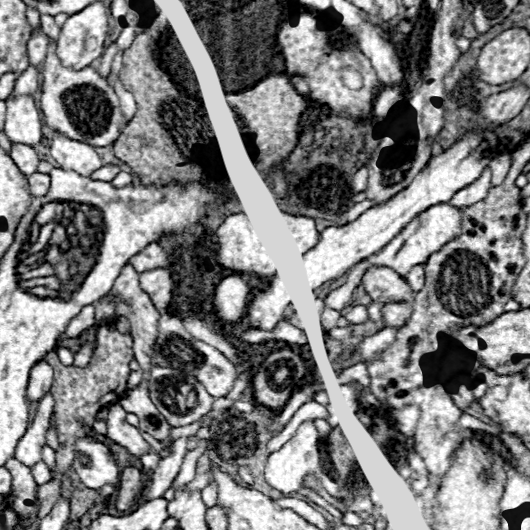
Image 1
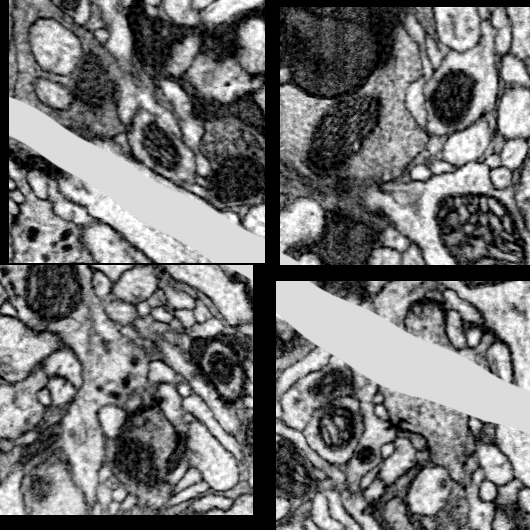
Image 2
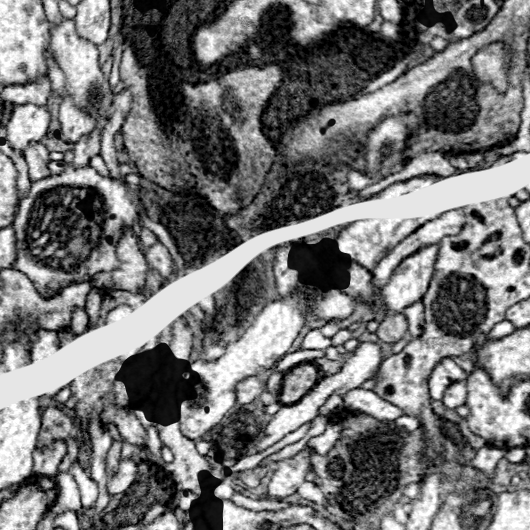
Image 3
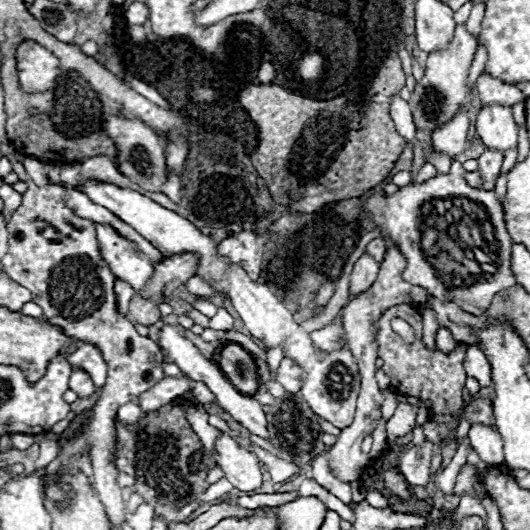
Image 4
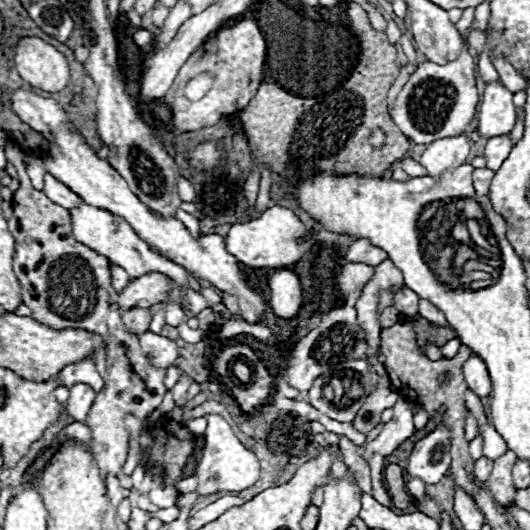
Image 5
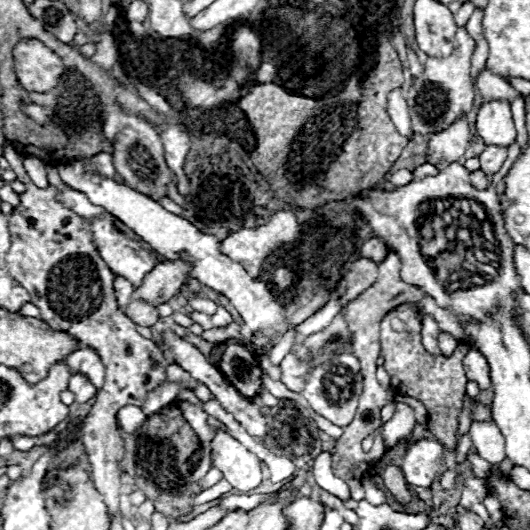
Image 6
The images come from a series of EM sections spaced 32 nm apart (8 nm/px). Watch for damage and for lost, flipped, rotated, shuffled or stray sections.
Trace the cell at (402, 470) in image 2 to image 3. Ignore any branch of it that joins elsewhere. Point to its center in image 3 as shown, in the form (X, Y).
(131, 432)

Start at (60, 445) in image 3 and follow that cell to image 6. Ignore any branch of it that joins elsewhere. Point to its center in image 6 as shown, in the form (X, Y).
(487, 437)

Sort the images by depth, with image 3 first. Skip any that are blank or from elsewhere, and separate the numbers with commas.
3, 4, 6, 2, 1, 5

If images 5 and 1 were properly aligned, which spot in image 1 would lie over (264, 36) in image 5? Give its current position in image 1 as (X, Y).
(279, 28)

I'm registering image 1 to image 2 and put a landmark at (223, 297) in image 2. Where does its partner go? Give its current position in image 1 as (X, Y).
(274, 304)

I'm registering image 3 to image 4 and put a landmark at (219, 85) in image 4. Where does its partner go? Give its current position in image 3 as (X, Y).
(303, 68)

